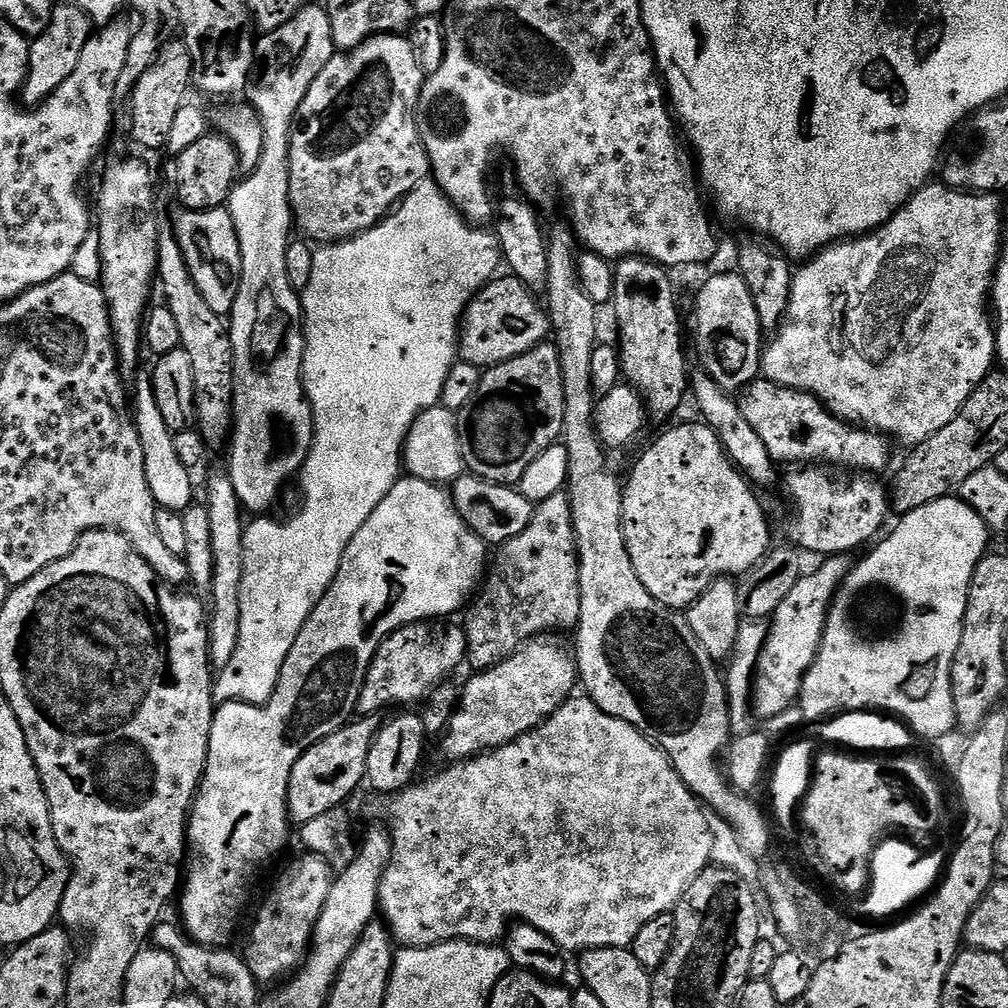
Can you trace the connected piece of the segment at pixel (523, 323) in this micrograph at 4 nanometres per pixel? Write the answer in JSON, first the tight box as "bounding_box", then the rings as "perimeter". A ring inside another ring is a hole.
{"bounding_box":[458,274,553,370],"perimeter":[[[504,274],[492,281],[468,303],[460,322],[458,356],[465,364],[487,370],[510,358],[518,358],[553,335],[553,320],[545,305],[517,276]]]}

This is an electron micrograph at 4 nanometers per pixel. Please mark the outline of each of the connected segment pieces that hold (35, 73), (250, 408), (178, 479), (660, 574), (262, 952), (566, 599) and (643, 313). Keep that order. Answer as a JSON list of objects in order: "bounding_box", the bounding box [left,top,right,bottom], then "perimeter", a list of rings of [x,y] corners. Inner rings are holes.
[{"bounding_box":[22,2,93,106],"perimeter":[[[75,2],[57,3],[53,7],[46,30],[42,30],[42,34],[31,41],[28,49],[28,75],[22,89],[23,103],[39,106],[54,90],[58,90],[58,86],[62,86],[62,82],[66,82],[66,78],[74,74],[74,66],[78,66],[78,58],[82,58],[82,50],[93,35],[92,20]]]},{"bounding_box":[226,6,337,514],"perimeter":[[[324,6],[299,8],[282,27],[265,32],[254,44],[254,71],[247,89],[251,105],[264,130],[264,146],[255,168],[232,189],[226,207],[231,214],[238,242],[241,243],[242,270],[237,298],[230,315],[232,337],[232,458],[226,462],[228,476],[234,482],[241,505],[249,513],[264,514],[288,483],[299,477],[316,437],[314,414],[304,392],[304,350],[306,325],[301,293],[290,286],[286,275],[286,250],[294,232],[290,202],[290,144],[296,115],[313,82],[320,79],[326,62],[337,51],[331,36],[330,18]]]},{"bounding_box":[134,386,194,513],"perimeter":[[[144,386],[136,392],[134,423],[138,430],[138,438],[142,442],[146,482],[150,486],[150,494],[154,494],[159,507],[183,513],[185,508],[191,508],[194,503],[191,494],[190,468],[189,465],[184,465],[183,458],[176,453],[177,437],[166,426],[166,418],[162,418],[162,410],[158,410],[158,402],[150,386]]]},{"bounding_box":[622,422,774,610],"perimeter":[[[697,422],[697,424],[680,424],[677,428],[672,428],[669,432],[664,432],[660,437],[657,438],[656,441],[653,442],[652,445],[649,446],[648,449],[645,450],[644,453],[641,454],[640,457],[636,460],[636,465],[632,468],[632,473],[629,474],[628,480],[626,476],[626,483],[622,488],[622,499],[624,502],[624,509],[622,510],[622,522],[624,523],[624,537],[626,538],[626,550],[630,554],[630,562],[634,562],[634,570],[638,574],[638,578],[642,582],[642,586],[646,586],[646,590],[650,593],[658,602],[662,602],[665,604],[667,608],[674,608],[677,610],[686,610],[691,606],[694,601],[699,598],[702,593],[708,589],[708,587],[715,582],[715,580],[721,578],[740,578],[743,577],[745,572],[749,572],[751,568],[757,564],[758,561],[764,559],[765,556],[768,555],[770,549],[773,547],[774,541],[772,541],[772,532],[768,529],[768,516],[764,513],[764,508],[760,505],[760,500],[758,497],[757,489],[753,487],[750,483],[747,476],[744,475],[743,472],[740,471],[739,468],[736,467],[735,464],[732,463],[732,459],[728,457],[728,453],[724,451],[724,443],[720,441],[718,434],[714,432],[714,430],[710,430],[707,424],[703,422]]]},{"bounding_box":[242,855,333,985],"perimeter":[[[303,855],[281,870],[248,928],[248,941],[242,947],[242,955],[257,985],[275,985],[295,973],[309,951],[322,906],[326,906],[333,882],[328,863],[321,856]]]},{"bounding_box":[462,491,580,670],"perimeter":[[[563,491],[539,501],[532,513],[530,526],[526,526],[526,530],[518,534],[518,538],[510,538],[495,549],[490,571],[485,575],[482,587],[475,593],[474,599],[467,605],[463,616],[462,627],[468,643],[467,663],[473,664],[473,669],[476,670],[501,664],[533,638],[556,634],[559,628],[572,630],[579,625],[580,552],[576,548],[576,531],[572,525],[572,502]]]},{"bounding_box":[614,256,690,416],"perimeter":[[[626,256],[615,265],[614,305],[620,315],[620,371],[623,379],[637,389],[649,413],[672,416],[690,392],[690,367],[684,357],[684,328],[676,309],[669,269],[646,256]]]}]

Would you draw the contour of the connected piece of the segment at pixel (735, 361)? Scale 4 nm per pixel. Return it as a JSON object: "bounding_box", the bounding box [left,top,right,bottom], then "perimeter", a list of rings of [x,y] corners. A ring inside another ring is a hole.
{"bounding_box":[696,271,766,393],"perimeter":[[[739,271],[720,272],[710,277],[696,296],[696,356],[700,359],[699,367],[727,392],[739,393],[761,375],[765,344],[766,333],[760,326],[750,286],[740,277]]]}

